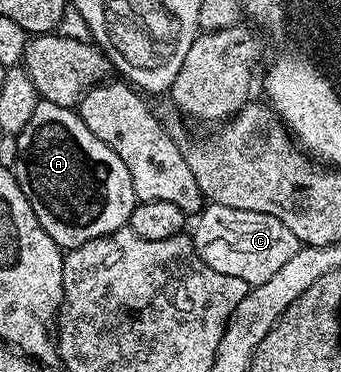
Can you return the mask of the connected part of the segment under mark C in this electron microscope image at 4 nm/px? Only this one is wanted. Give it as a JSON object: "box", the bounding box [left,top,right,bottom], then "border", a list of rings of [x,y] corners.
{"box":[191,203,299,287],"border":[[[209,203],[196,214],[195,221],[197,226],[191,230],[191,236],[199,259],[203,259],[211,271],[235,275],[235,279],[243,279],[251,287],[267,283],[267,279],[271,279],[299,248],[297,237],[270,213],[239,211],[235,207]]]}

